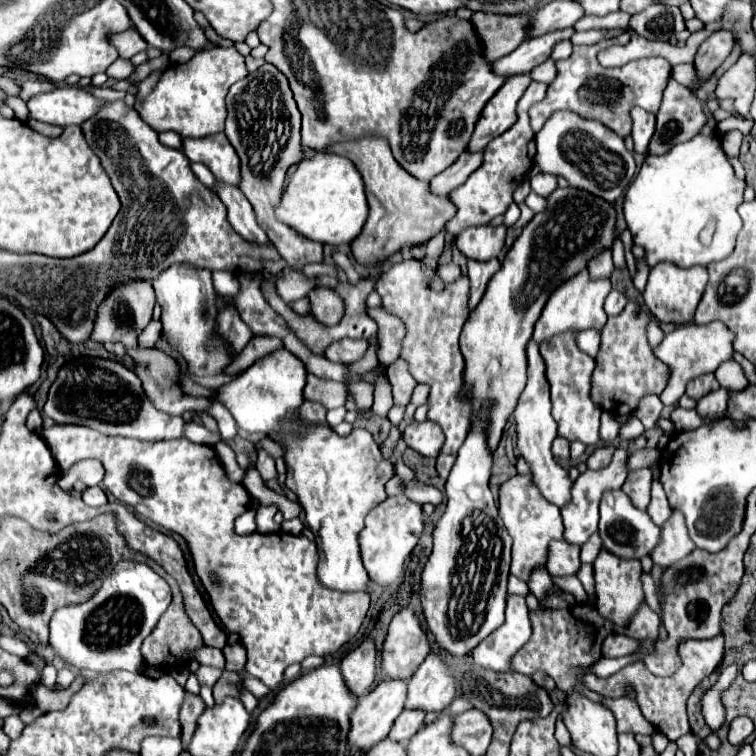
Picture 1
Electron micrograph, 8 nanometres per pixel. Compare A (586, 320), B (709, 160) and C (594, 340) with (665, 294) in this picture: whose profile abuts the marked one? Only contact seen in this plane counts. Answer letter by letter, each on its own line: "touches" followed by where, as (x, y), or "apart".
A: apart
B: touches (678, 265)
C: apart

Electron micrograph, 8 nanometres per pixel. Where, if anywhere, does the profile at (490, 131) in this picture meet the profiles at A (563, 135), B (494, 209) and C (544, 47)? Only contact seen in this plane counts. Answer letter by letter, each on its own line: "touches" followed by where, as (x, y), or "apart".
A: apart
B: touches (515, 118)
C: touches (517, 75)

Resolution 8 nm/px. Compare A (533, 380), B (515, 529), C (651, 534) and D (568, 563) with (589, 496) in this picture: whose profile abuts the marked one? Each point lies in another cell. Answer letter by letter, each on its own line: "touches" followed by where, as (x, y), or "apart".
A: touches (569, 497)
B: touches (562, 523)
C: touches (599, 506)
D: touches (571, 543)

